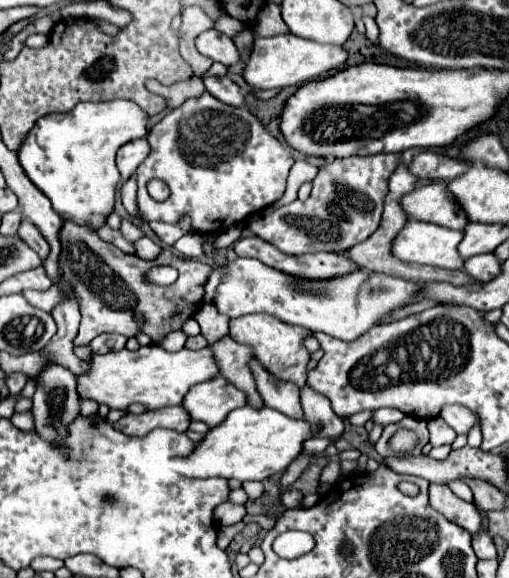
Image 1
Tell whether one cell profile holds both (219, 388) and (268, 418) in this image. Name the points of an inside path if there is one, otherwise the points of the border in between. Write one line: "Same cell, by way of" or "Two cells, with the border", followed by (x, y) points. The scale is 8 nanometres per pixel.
Two cells, with the border (210, 429), (222, 424), (233, 410), (242, 408), (246, 404)

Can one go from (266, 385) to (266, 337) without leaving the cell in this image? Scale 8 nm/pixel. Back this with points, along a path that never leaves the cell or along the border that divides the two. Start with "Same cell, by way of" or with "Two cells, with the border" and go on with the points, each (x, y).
Two cells, with the border (252, 355), (255, 355), (255, 358), (268, 371), (271, 371), (277, 378), (293, 382), (293, 384), (296, 384), (300, 389)

